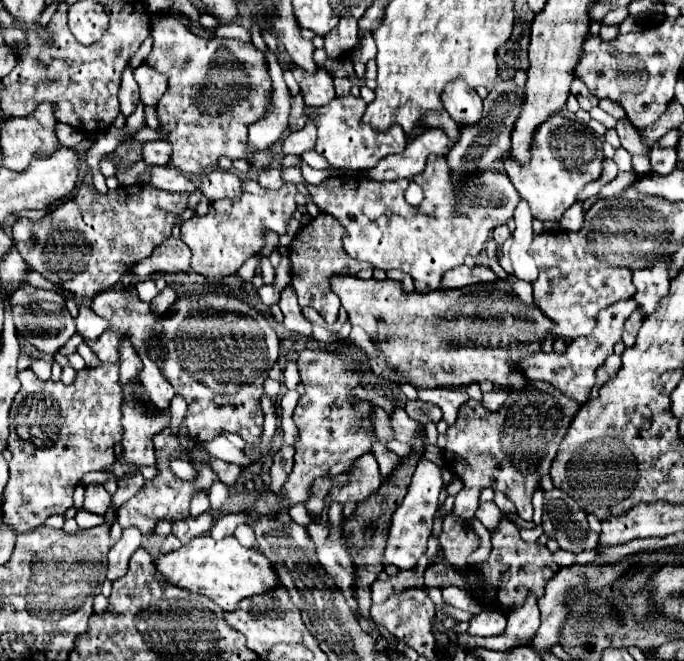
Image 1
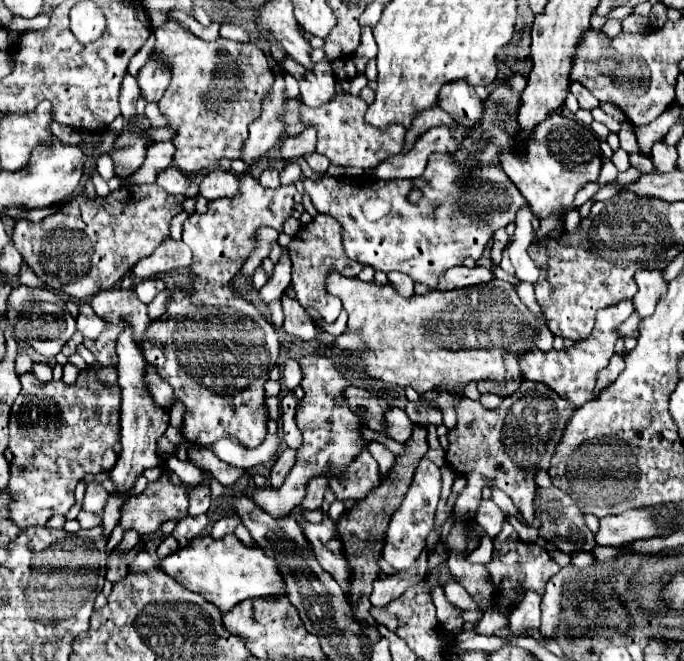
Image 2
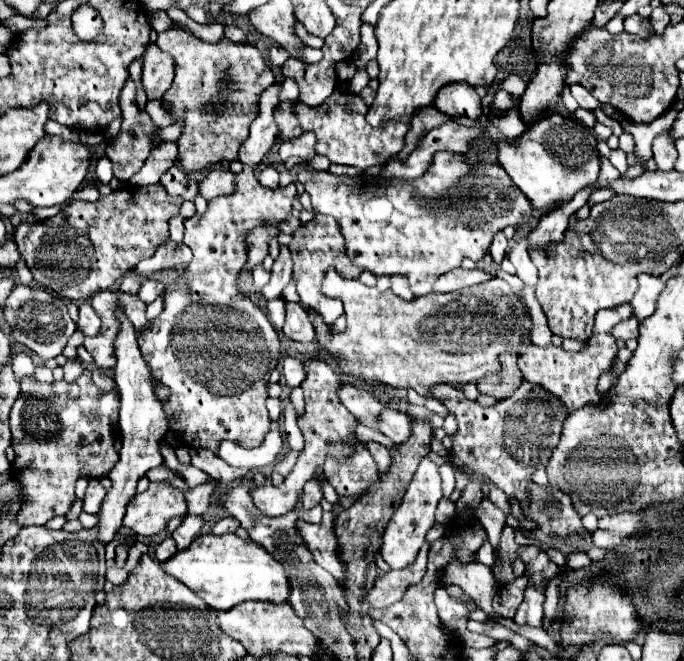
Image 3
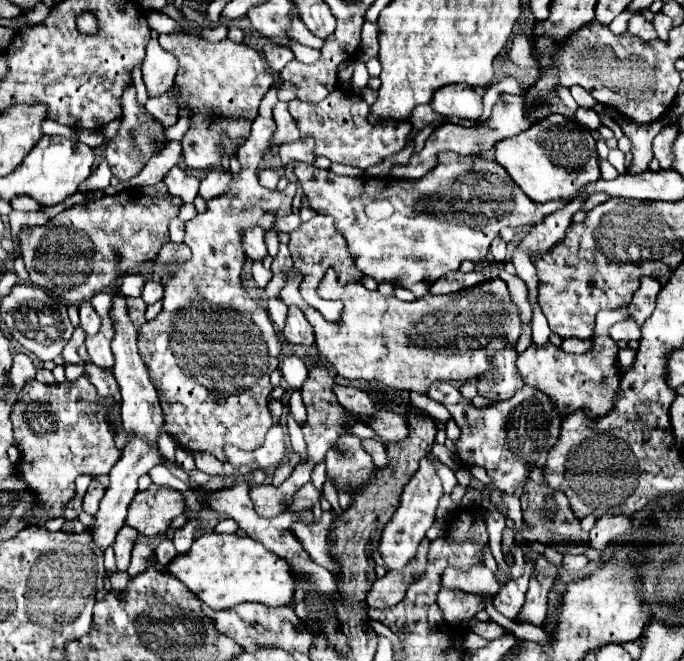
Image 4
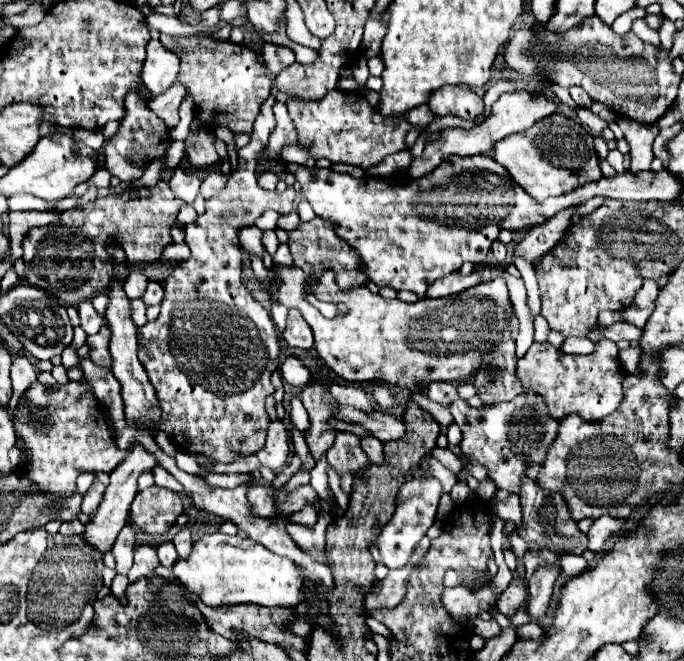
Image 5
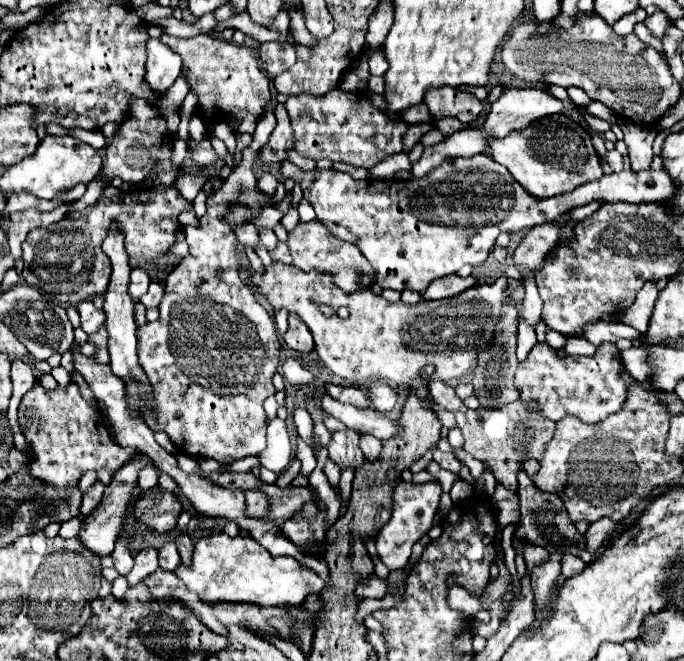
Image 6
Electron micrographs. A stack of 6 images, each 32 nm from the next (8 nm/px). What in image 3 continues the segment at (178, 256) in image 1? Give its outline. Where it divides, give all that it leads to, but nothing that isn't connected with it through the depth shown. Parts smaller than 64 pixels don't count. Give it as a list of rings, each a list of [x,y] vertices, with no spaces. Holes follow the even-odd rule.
[[[168,240],[156,248],[152,258],[140,260],[138,266],[134,268],[134,272],[140,276],[152,276],[154,272],[162,272],[162,270],[184,268],[190,260],[192,260],[192,252],[184,242]]]

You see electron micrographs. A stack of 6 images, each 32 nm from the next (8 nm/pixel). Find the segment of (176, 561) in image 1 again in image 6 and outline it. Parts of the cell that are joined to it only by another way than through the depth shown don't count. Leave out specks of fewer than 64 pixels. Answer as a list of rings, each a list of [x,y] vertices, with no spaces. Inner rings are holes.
[[[224,532],[202,536],[194,544],[192,562],[180,562],[174,574],[208,604],[216,602],[252,602],[258,606],[302,604],[312,592],[320,592],[324,582],[308,568],[288,556],[272,556],[250,536],[228,536]]]

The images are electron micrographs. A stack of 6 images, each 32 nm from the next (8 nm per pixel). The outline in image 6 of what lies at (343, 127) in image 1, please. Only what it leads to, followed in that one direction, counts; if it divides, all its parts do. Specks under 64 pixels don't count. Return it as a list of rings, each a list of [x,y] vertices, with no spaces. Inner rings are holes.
[[[336,88],[328,92],[328,96],[320,96],[320,100],[316,100],[316,96],[290,96],[286,110],[294,126],[294,146],[298,152],[304,152],[304,156],[312,160],[328,158],[368,170],[386,156],[402,152],[402,138],[408,130],[404,120],[392,120],[382,110],[374,108],[364,92],[360,96]]]

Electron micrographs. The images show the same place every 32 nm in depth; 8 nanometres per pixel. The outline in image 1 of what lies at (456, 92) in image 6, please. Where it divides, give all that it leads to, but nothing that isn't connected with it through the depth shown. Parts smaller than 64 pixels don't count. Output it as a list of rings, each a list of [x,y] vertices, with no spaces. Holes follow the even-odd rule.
[[[452,80],[444,86],[442,92],[444,110],[458,122],[458,124],[476,124],[482,112],[482,98],[476,90],[468,88],[464,80]]]

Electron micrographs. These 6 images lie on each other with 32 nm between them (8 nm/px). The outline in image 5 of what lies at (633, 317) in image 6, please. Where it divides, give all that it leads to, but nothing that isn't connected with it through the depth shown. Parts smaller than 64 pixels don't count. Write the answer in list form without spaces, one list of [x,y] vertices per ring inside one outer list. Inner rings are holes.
[[[644,280],[642,288],[636,292],[634,302],[624,310],[624,320],[636,324],[638,328],[644,328],[648,316],[652,314],[658,290],[660,290],[660,286],[654,280]]]

